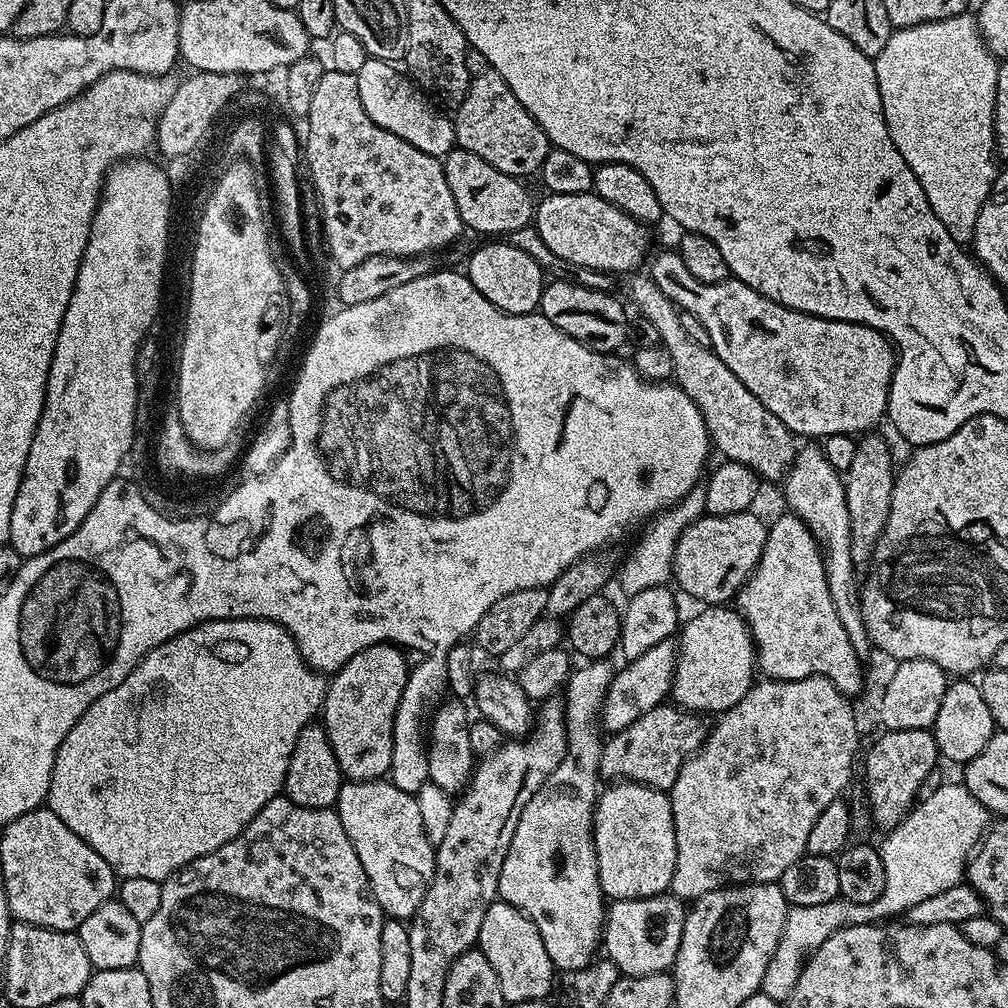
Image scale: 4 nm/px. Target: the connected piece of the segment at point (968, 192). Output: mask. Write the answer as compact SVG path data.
M971 15L951 16L945 20L926 22L909 28L897 28L874 57L878 94L882 94L882 110L886 126L898 154L906 158L906 166L914 170L914 178L922 186L934 214L961 245L967 245L974 234L978 214L996 184L998 153L994 134L994 106L1000 64L984 45L980 27Z

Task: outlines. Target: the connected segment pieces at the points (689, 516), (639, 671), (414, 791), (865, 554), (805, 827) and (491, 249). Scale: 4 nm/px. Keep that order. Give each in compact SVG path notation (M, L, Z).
M697 486L690 494L683 496L678 503L665 508L647 525L649 528L641 536L636 550L625 560L624 565L618 568L618 580L620 576L620 588L624 594L641 592L650 588L662 588L673 579L672 559L676 556L678 538L695 520L705 515L705 502L706 494L703 487Z
M672 638L658 642L658 646L650 646L646 654L627 661L623 665L625 668L613 675L602 709L602 728L605 733L615 734L626 730L626 726L638 722L642 714L650 714L650 710L669 699L672 675L676 669L677 647L677 641Z
M444 648L440 656L423 655L408 673L406 687L402 690L395 711L391 742L391 766L388 778L392 784L412 795L417 795L429 783L428 734L431 732L434 713L449 693L448 656L452 648Z
M864 434L859 437L854 459L850 461L847 472L843 473L844 497L846 498L846 510L850 514L852 523L852 561L858 566L871 561L872 552L876 548L878 538L886 526L886 518L892 509L892 482L894 479L894 464L892 468L892 452L888 444L877 434Z
M811 676L801 680L770 680L767 678L753 683L752 688L730 710L719 713L717 724L711 725L708 737L703 746L689 756L682 766L674 786L670 790L672 813L674 814L674 830L678 842L678 858L674 866L671 895L681 902L694 902L700 896L710 894L710 890L727 888L734 884L774 884L782 874L786 874L789 866L794 866L800 856L807 853L806 838L810 838L810 830L814 830L814 822L818 822L818 814L830 806L830 802L841 799L844 787L852 780L852 763L857 763L856 747L860 744L860 736L856 733L856 716L852 713L849 697L843 696L824 676Z
M484 242L481 248L473 250L466 275L478 294L482 294L482 298L486 298L509 316L526 316L539 309L546 274L540 269L538 262L534 262L534 258L526 254L526 250L518 250L518 246L507 242Z

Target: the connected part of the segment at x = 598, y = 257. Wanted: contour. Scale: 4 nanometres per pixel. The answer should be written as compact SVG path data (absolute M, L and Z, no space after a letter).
M595 191L582 194L548 194L545 200L535 205L534 227L542 234L542 242L558 254L558 258L566 258L566 262L574 262L578 266L586 266L590 270L598 270L609 274L624 272L632 274L640 263L647 261L649 225L630 218L618 206L610 206Z

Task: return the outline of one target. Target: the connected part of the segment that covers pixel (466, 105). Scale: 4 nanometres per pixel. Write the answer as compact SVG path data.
M489 70L471 77L466 98L455 105L454 112L456 144L470 150L470 154L478 154L482 162L490 162L494 170L525 178L531 172L532 175L539 173L542 162L546 162L550 147L548 136L542 126L534 122L526 106L514 98L514 90L506 86L502 74Z

